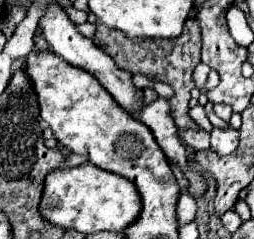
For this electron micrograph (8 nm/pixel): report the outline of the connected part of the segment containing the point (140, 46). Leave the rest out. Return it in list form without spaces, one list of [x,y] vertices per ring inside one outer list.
[[[189,18],[185,22],[183,34],[177,36],[175,40],[163,40],[163,38],[143,38],[143,40],[131,40],[127,36],[123,36],[123,32],[115,32],[113,28],[107,28],[105,24],[97,26],[97,40],[101,40],[105,44],[105,52],[115,60],[115,64],[121,70],[127,70],[131,74],[143,74],[151,80],[157,82],[165,82],[175,90],[175,96],[169,100],[171,102],[171,116],[179,128],[179,136],[183,140],[183,144],[191,146],[193,150],[207,150],[209,148],[209,134],[205,130],[201,130],[189,116],[189,92],[191,88],[195,88],[193,84],[193,70],[195,66],[201,62],[201,34],[199,34],[199,24],[195,18]]]

